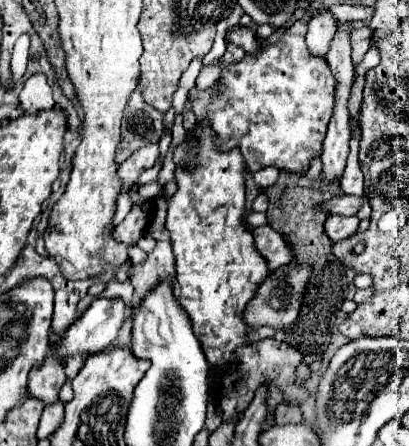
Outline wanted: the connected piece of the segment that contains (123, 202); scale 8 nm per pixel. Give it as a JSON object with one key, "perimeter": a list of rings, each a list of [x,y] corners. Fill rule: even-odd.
{"perimeter":[[[130,191],[121,193],[118,196],[117,209],[114,215],[114,221],[112,221],[112,223],[114,223],[114,227],[116,227],[120,222],[124,220],[131,208],[132,200],[130,196]]]}

